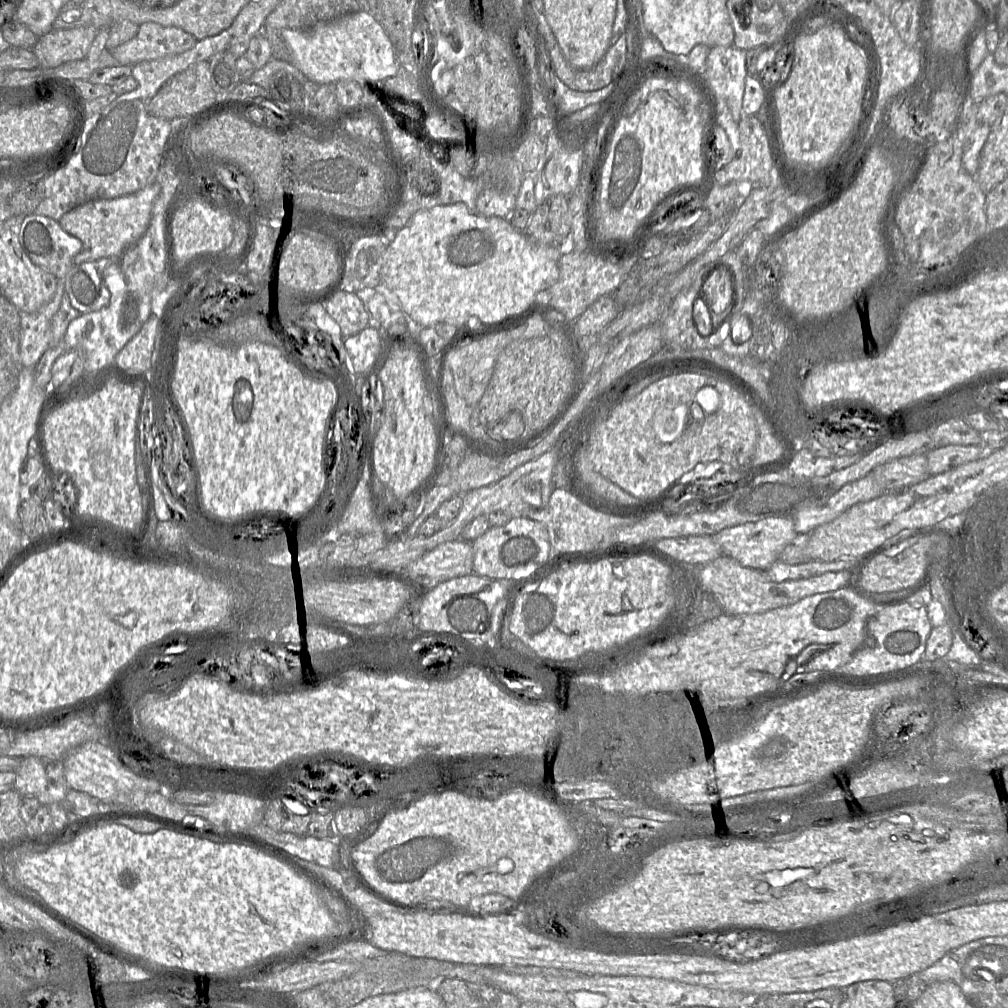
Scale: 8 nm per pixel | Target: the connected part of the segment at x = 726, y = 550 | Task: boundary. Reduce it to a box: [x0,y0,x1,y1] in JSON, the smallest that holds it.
[712,516,799,571]

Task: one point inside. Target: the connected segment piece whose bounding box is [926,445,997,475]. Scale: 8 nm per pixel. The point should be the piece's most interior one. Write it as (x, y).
(942, 459)

